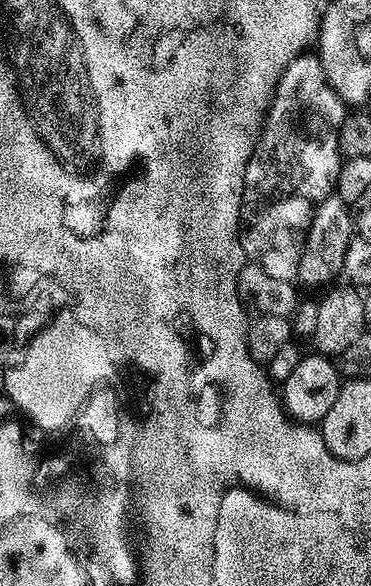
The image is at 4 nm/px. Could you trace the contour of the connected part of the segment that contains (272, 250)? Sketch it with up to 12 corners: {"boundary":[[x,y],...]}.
{"boundary":[[290,62],[248,160],[245,257],[296,280],[346,105]]}

